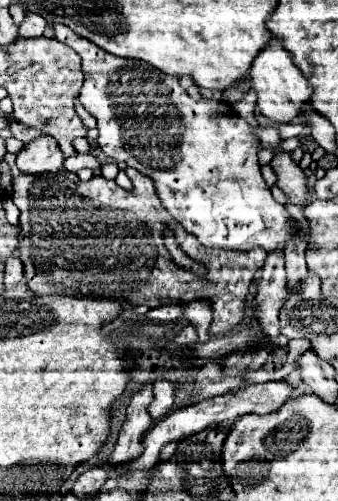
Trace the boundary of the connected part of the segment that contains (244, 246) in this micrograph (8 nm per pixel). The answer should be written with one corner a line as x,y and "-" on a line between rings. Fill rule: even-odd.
54,25
56,39
76,49
82,59
84,85
80,89
80,103
88,113
98,119
98,147
112,159
124,161
128,167
134,167
142,175
148,175
156,183
158,197
170,215
180,221
180,225
198,237
204,247
220,247
234,251
248,251
254,247
284,249
286,241
294,233
294,225
280,203
270,195
268,185
260,175
258,151
260,145
250,133
250,125
236,115
226,103
214,99
194,101
180,87
178,77
164,75
150,65
126,63
120,57
98,49
98,45
78,37
66,25
-
176,115
182,121
176,125

